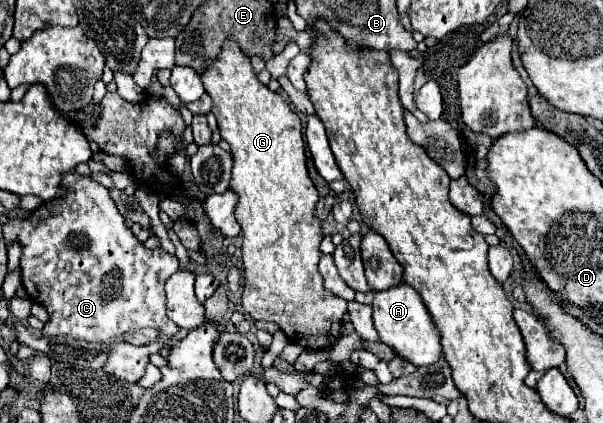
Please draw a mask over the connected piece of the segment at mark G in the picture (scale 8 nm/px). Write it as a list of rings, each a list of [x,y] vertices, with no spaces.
[[[226,40],[220,54],[206,64],[200,76],[206,92],[212,98],[212,114],[218,120],[220,136],[230,144],[234,156],[230,190],[238,194],[234,216],[240,222],[244,236],[242,308],[250,314],[252,320],[276,322],[290,342],[306,350],[322,350],[340,338],[340,322],[346,314],[348,302],[328,292],[318,272],[318,248],[322,242],[320,222],[314,218],[318,190],[314,188],[306,170],[306,150],[300,118],[290,110],[288,102],[278,92],[272,92],[256,78],[250,66],[250,58],[242,54],[240,46],[234,40]]]

